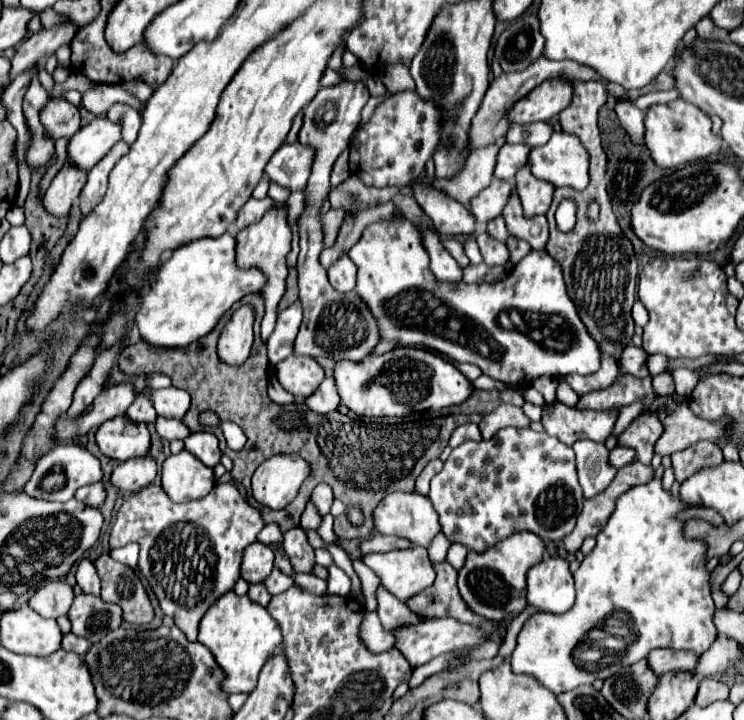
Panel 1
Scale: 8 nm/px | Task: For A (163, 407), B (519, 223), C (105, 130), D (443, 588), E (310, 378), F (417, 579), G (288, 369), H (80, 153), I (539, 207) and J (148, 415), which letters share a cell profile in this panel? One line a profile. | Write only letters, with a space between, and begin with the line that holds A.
A
B
C H
D
E G
F
I
J

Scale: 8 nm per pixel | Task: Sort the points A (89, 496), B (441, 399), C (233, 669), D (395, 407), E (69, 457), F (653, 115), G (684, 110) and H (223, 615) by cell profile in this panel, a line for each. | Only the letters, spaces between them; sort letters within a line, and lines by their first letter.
A
B D
C H
E
F G

